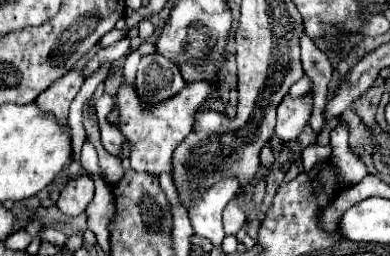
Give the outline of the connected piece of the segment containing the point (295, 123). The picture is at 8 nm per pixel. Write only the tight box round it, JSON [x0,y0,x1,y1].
[274,96,312,142]

